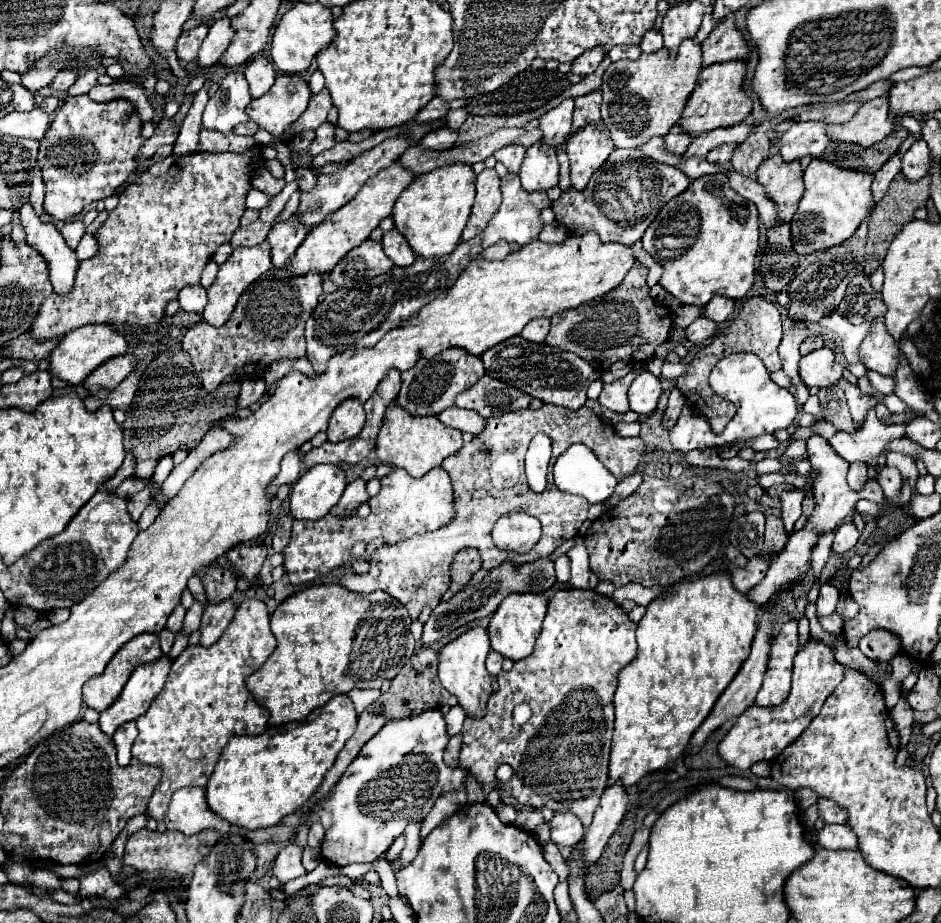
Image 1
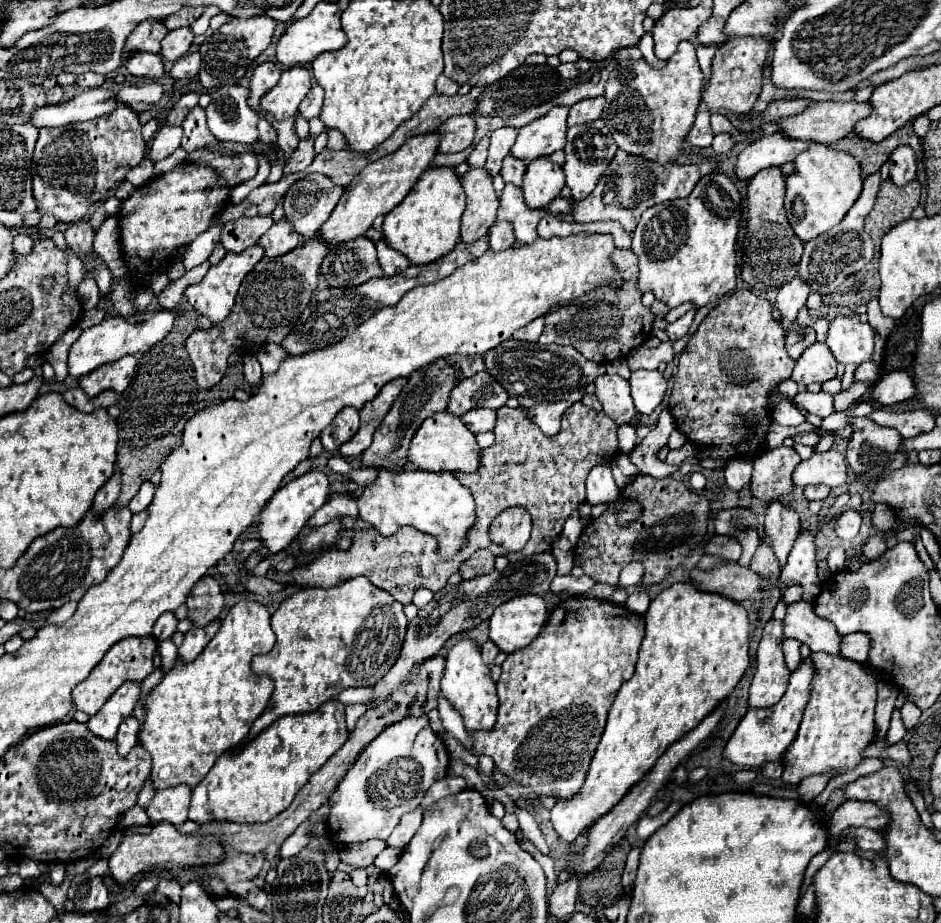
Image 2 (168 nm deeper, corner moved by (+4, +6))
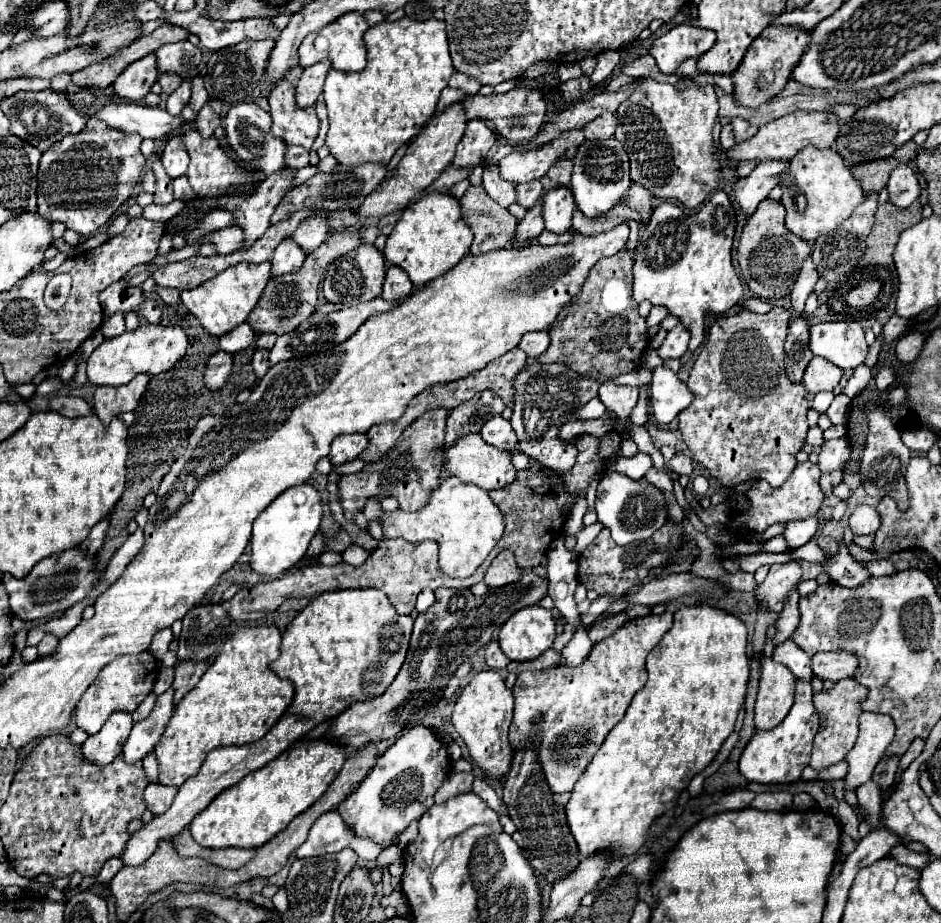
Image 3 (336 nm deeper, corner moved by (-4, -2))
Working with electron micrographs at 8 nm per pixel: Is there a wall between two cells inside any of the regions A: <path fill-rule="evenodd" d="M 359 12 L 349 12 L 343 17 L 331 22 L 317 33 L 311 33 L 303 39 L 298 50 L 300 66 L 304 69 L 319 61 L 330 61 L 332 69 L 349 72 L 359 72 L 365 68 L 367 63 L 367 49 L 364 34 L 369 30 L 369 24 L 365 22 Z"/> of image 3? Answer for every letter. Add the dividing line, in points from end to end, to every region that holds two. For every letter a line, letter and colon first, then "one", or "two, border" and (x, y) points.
A: one

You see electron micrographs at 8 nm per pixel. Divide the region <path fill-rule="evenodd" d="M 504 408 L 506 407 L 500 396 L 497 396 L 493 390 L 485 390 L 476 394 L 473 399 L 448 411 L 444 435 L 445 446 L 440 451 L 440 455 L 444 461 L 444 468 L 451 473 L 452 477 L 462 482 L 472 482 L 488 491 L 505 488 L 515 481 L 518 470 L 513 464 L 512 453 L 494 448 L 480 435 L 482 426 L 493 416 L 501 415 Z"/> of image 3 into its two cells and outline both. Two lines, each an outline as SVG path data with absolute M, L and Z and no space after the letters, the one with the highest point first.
M485 390L448 411L444 445L454 446L462 435L481 433L482 426L493 416L501 415L504 408L506 407L500 396L493 390Z
M480 433L462 435L454 446L444 446L440 455L444 461L444 468L451 473L452 477L456 477L462 482L472 482L488 491L505 488L517 477L518 470L513 464L512 453L498 450L487 444L481 438Z

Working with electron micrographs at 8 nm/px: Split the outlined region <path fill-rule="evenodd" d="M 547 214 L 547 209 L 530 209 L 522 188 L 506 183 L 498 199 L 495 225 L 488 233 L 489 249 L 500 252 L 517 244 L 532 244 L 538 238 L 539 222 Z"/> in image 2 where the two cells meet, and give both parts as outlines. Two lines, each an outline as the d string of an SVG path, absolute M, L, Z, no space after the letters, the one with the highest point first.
M505 184L498 199L496 221L507 221L511 224L517 244L532 244L538 238L539 222L547 214L547 209L530 209L526 205L520 186Z
M496 221L488 233L488 246L493 252L500 252L517 245L511 224L507 221Z

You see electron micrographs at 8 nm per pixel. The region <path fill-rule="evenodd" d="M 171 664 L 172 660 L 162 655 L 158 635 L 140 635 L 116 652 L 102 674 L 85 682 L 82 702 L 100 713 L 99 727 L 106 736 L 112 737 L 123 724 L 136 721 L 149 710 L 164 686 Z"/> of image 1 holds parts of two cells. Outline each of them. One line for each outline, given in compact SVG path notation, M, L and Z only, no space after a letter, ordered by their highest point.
M140 635L136 636L136 639L129 640L128 644L120 648L113 656L112 660L107 663L105 671L99 676L87 680L82 689L82 702L88 707L97 712L103 712L106 708L109 708L111 704L114 704L119 694L125 687L125 684L131 677L131 673L135 668L156 662L162 658L162 651L160 648L158 635Z
M167 655L156 662L135 668L114 704L100 712L99 727L106 736L113 736L123 724L136 721L149 710L161 692L172 660Z

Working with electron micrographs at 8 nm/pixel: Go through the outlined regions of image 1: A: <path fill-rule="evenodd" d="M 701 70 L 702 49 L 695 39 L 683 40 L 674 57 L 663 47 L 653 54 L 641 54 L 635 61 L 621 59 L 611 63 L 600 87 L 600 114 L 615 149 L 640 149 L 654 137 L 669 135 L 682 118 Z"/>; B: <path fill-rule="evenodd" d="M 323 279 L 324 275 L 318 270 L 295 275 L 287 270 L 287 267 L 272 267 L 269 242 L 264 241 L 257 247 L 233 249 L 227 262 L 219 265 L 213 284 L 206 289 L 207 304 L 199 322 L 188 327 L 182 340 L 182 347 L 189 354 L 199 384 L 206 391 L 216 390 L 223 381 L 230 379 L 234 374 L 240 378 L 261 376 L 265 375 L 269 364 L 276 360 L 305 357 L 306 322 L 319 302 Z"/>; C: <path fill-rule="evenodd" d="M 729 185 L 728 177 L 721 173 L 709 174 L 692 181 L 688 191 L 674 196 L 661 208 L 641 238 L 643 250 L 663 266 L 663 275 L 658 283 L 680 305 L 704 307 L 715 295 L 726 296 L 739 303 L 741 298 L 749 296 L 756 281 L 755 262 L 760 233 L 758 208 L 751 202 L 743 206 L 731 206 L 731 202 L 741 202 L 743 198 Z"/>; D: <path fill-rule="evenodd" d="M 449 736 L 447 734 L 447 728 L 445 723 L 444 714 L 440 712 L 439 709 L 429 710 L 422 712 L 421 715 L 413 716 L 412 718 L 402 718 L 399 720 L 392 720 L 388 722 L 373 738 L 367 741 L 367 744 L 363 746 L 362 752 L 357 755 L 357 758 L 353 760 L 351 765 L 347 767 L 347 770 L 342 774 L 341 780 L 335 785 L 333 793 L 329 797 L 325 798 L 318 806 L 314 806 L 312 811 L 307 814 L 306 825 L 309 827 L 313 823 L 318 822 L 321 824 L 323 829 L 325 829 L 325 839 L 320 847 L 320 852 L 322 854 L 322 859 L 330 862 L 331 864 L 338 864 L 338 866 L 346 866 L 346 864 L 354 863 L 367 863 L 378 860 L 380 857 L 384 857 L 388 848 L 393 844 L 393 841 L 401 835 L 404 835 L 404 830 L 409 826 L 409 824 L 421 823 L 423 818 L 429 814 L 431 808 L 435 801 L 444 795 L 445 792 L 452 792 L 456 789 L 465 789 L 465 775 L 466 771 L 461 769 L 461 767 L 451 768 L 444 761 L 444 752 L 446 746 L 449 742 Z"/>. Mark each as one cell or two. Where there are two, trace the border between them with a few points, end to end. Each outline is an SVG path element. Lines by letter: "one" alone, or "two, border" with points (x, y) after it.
A: one
B: two, border (271, 268), (240, 294), (224, 323), (213, 326), (200, 320)
C: one
D: one

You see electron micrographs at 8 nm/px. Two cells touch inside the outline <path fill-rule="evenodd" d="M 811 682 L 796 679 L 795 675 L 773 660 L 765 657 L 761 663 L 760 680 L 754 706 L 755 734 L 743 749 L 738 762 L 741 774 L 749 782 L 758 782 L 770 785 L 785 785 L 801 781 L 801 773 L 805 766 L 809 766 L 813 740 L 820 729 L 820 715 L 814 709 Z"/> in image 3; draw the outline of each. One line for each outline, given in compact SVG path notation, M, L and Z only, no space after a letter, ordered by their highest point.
M765 657L761 663L760 680L754 706L754 724L756 731L773 730L787 717L793 707L796 677L789 668L778 664L773 657Z
M796 679L793 707L773 730L756 731L743 749L738 762L741 774L749 782L785 785L801 781L801 773L809 766L813 740L820 729L820 715L814 709L811 682Z

